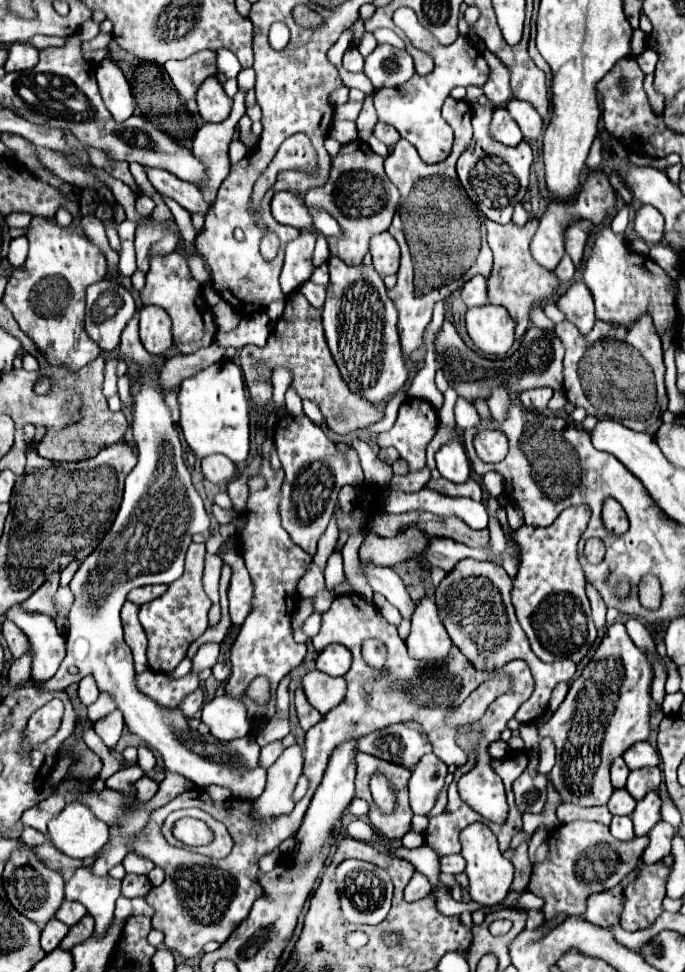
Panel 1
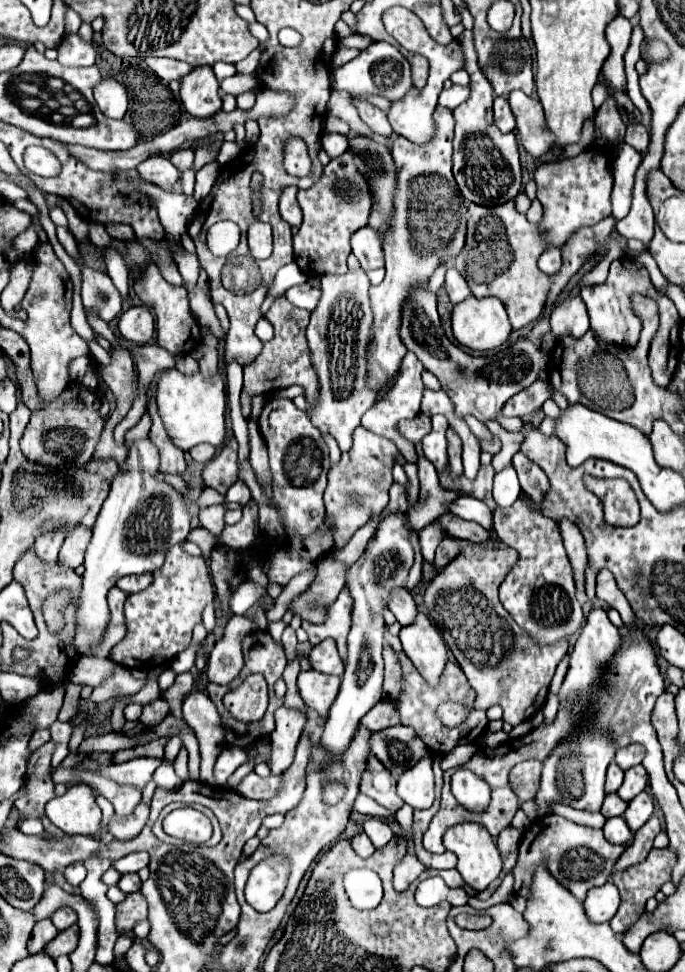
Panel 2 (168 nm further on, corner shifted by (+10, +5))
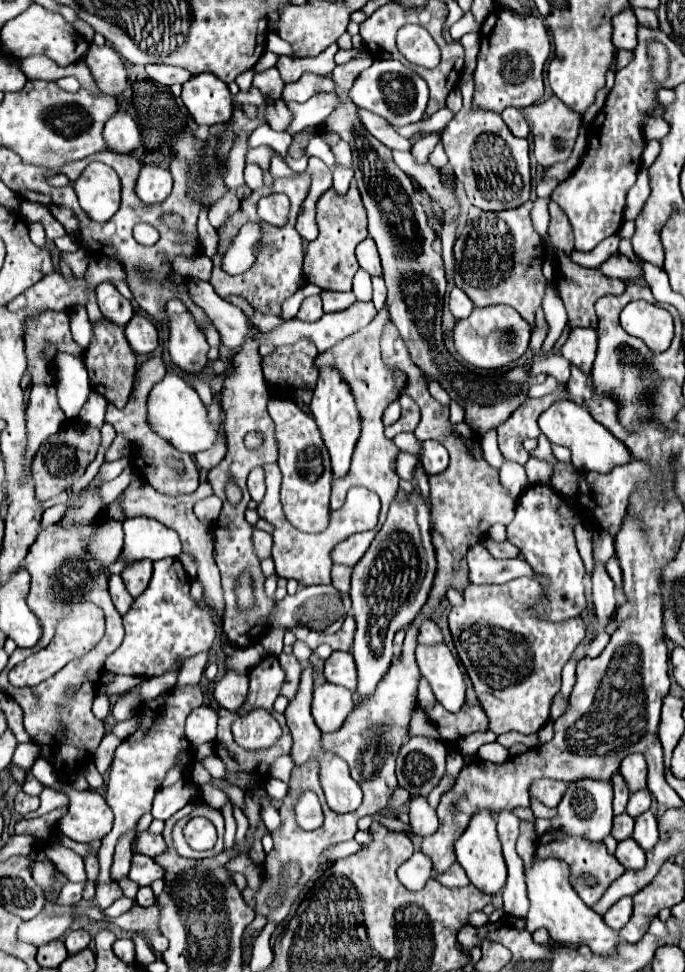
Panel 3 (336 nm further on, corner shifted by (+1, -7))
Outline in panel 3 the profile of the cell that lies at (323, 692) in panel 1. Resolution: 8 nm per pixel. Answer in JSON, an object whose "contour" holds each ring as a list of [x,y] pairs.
{"contour":[[[327,682],[313,690],[313,718],[321,732],[339,730],[353,706],[353,692],[343,686]]]}

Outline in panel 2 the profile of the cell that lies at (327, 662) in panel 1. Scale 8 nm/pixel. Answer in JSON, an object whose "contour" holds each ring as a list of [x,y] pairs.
{"contour":[[[332,638],[320,642],[318,646],[312,648],[310,664],[314,670],[324,672],[324,674],[338,674],[340,676],[344,672],[344,664],[338,656],[338,650],[336,650],[336,644]]]}

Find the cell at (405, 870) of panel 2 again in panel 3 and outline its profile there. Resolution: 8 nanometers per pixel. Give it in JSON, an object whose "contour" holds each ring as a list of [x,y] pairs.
{"contour":[[[415,852],[405,864],[401,864],[397,876],[407,890],[419,890],[431,878],[431,870],[433,870],[431,858],[423,852]]]}

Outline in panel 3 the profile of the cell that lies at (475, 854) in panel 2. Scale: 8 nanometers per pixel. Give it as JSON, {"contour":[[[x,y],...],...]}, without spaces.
{"contour":[[[479,810],[471,818],[467,830],[455,842],[455,856],[457,856],[457,862],[463,866],[463,870],[467,872],[471,884],[477,886],[481,892],[495,894],[505,886],[507,868],[505,868],[505,860],[501,854],[501,842],[497,838],[497,830],[495,830],[495,818],[489,810]]]}

